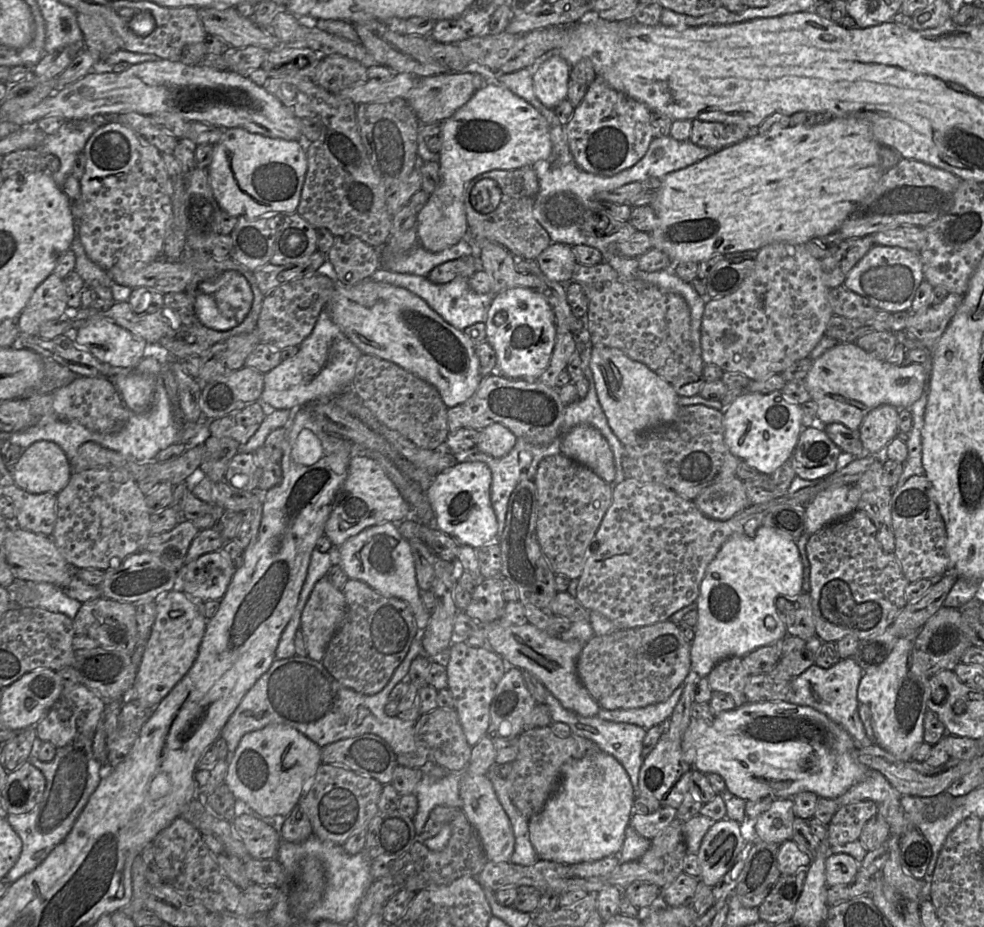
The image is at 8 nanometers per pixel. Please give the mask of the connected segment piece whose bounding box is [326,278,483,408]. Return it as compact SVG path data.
M367 278L354 285L345 285L334 279L333 292L326 305L326 308L328 308L333 322L339 326L342 332L363 352L363 354L371 354L384 360L393 362L408 372L411 372L417 377L430 383L438 390L443 402L448 408L452 408L464 403L476 391L483 378L480 373L480 361L475 353L476 345L474 345L461 330L456 329L454 326L446 322L422 298L405 288L397 287L385 282L374 281L371 278Z

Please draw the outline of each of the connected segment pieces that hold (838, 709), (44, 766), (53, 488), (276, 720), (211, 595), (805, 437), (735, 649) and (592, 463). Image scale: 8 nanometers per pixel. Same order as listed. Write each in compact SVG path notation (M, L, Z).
M852 658L840 659L835 665L823 669L816 664L810 666L791 680L790 703L811 707L830 718L845 729L855 741L855 748L867 747L873 742L867 737L858 712L857 691L863 670Z
M79 735L69 744L57 748L55 757L49 762L41 761L36 756L36 750L27 758L27 761L45 776L46 787L41 801L30 812L8 814L6 817L22 840L21 854L6 875L11 883L39 866L65 839L89 798L99 786L104 776L104 769L94 756L93 737Z
M38 441L25 449L9 471L17 485L32 494L58 494L72 475L65 452L50 441Z
M418 630L404 660L387 685L375 695L364 695L342 686L321 661L315 661L308 656L294 655L290 658L275 659L270 668L245 694L222 728L220 736L225 739L229 752L237 748L245 734L270 724L284 724L296 729L321 748L342 739L375 734L384 739L396 755L415 753L415 722L404 721L397 716L387 716L385 705L392 689L408 678L413 659L423 654L422 632L423 630Z
M221 550L210 552L184 564L179 571L177 588L199 602L221 600L234 573Z
M803 428L791 455L796 476L819 481L841 468L843 452L824 430Z
M762 525L759 527L753 535L733 535L730 537L720 548L717 555L710 562L706 569L706 573L700 585L700 594L696 599L697 602L697 611L698 611L698 621L695 626L695 636L691 641L691 669L699 676L706 677L713 667L720 662L721 660L731 657L738 656L744 657L751 651L761 647L772 644L778 640L784 639L788 633L785 627L784 622L781 619L780 612L776 606L776 600L778 597L791 597L799 595L803 592L803 563L799 549L797 547L796 541L791 537L791 535L776 530L773 528L766 527Z
M579 424L566 433L561 441L561 454L589 467L608 483L615 478L612 449L607 439L593 426Z

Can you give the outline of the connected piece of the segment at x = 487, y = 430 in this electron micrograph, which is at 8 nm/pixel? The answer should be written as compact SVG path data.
M499 423L490 424L479 430L479 432L476 448L496 458L508 454L517 441L517 436L507 427Z

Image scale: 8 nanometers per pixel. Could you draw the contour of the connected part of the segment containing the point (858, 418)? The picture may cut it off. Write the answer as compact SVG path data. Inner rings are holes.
M843 342L815 359L803 381L811 400L817 405L819 422L841 423L851 430L859 430L865 415L880 405L909 409L926 388L926 370L919 363L894 365L878 360L855 342Z

